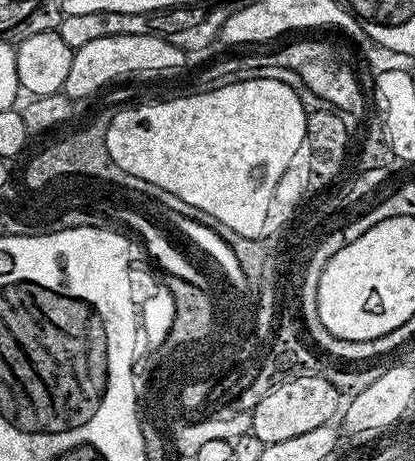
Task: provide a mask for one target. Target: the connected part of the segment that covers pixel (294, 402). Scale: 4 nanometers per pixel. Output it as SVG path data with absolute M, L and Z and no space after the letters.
M297 374L297 375L301 376L295 377L294 380L285 380L282 382L282 384L276 385L276 383L274 383L272 387L270 387L270 390L266 394L266 396L262 398L262 401L259 402L259 404L255 406L251 411L251 417L253 417L253 428L251 428L251 434L255 438L259 438L259 442L263 442L266 445L271 443L284 442L287 440L287 438L296 438L299 436L299 434L305 434L308 431L314 430L314 428L316 427L330 423L330 421L334 419L332 416L335 415L336 412L338 415L339 409L342 407L343 404L343 396L340 393L338 393L335 386L331 384L328 375L325 374Z

